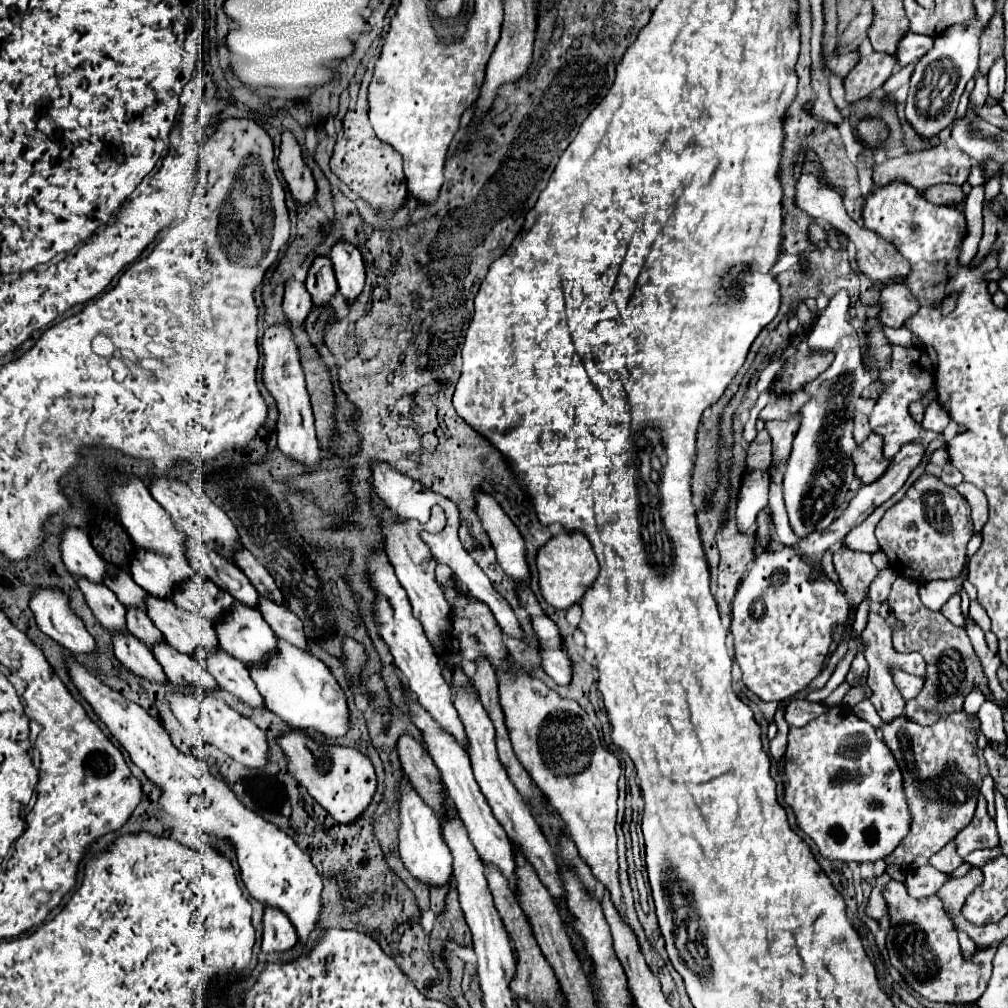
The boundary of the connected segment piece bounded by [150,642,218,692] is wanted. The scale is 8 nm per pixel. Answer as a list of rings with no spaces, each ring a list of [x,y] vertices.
[[[158,642],[152,644],[152,654],[154,658],[162,664],[166,676],[176,684],[176,686],[188,686],[188,684],[196,684],[202,690],[214,692],[218,688],[216,680],[208,674],[206,666],[198,660],[194,660],[188,654],[178,652],[176,648],[172,648],[168,642]]]

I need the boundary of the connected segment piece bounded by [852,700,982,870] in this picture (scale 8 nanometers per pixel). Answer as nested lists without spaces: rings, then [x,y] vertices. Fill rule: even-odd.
[[[870,700],[856,704],[852,712],[860,720],[882,730],[886,746],[892,750],[904,774],[906,798],[912,810],[912,828],[886,862],[904,870],[918,870],[928,864],[932,854],[942,850],[966,824],[970,824],[974,816],[982,784],[974,734],[974,728],[978,728],[980,722],[976,718],[970,720],[964,712],[952,714],[952,718],[942,718],[936,726],[916,726],[916,722],[906,722],[904,716],[892,722],[882,722]]]

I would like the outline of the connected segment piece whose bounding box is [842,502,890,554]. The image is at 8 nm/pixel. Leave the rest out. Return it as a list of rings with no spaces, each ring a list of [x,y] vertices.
[[[884,502],[882,506],[878,506],[858,528],[854,528],[854,530],[850,530],[846,534],[846,538],[842,540],[842,544],[846,548],[850,548],[850,550],[862,550],[862,552],[868,552],[868,554],[878,552],[880,546],[878,546],[878,540],[874,536],[874,526],[880,522],[880,518],[882,518],[882,514],[884,514],[884,510],[888,506],[890,506],[888,502]]]

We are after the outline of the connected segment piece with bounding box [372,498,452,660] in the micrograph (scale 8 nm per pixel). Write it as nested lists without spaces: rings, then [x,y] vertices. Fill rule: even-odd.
[[[376,498],[376,502],[372,504],[372,510],[374,510],[374,516],[380,520],[380,526],[382,526],[384,552],[390,558],[402,588],[408,592],[408,598],[410,598],[410,604],[412,604],[412,610],[414,610],[416,618],[422,622],[426,636],[432,640],[432,644],[438,650],[438,656],[444,660],[446,654],[442,652],[442,638],[440,638],[440,634],[452,630],[450,620],[446,620],[446,618],[450,618],[450,604],[448,604],[448,600],[444,596],[442,586],[436,582],[436,576],[434,576],[436,560],[432,558],[428,546],[424,546],[424,542],[420,538],[422,526],[418,522],[412,522],[412,520],[404,520],[402,522],[402,518],[392,514],[388,510],[388,506],[380,498]]]

